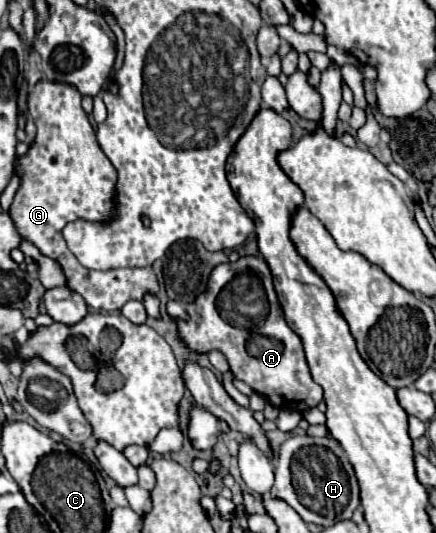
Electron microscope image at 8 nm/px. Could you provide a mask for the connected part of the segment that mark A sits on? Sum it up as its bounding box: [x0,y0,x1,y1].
[177,257,323,411]

